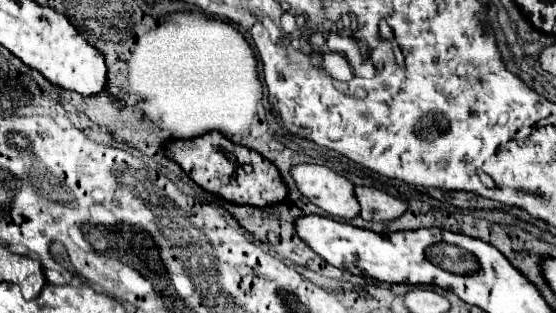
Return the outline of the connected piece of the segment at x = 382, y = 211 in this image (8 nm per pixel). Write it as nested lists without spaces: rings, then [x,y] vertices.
[[[356,186],[354,190],[356,200],[360,204],[360,216],[364,220],[392,220],[404,214],[406,204],[378,188],[368,188],[368,186]]]

